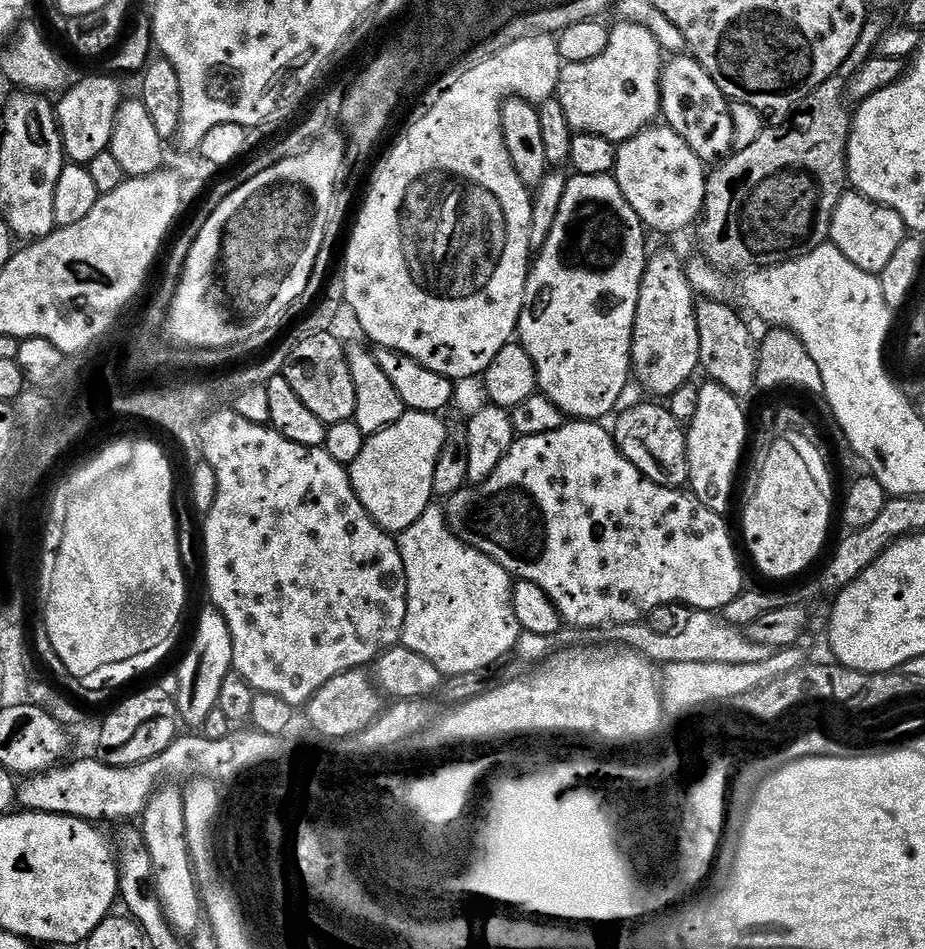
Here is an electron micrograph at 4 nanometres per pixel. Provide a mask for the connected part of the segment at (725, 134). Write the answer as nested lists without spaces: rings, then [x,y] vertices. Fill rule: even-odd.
[[[691,55],[676,56],[663,65],[660,73],[660,112],[662,120],[669,128],[673,128],[690,150],[698,154],[705,162],[720,162],[733,151],[732,123],[730,122],[730,101],[722,94],[722,90],[702,70],[702,66],[693,60]]]

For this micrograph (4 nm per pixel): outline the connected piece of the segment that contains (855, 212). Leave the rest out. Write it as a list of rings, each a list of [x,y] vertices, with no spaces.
[[[855,190],[845,191],[840,197],[832,215],[832,224],[828,227],[828,234],[832,245],[842,250],[842,254],[846,254],[846,258],[850,258],[850,262],[854,262],[858,270],[866,270],[873,274],[886,270],[890,258],[894,258],[898,246],[902,246],[906,239],[906,229],[897,212],[867,200]]]

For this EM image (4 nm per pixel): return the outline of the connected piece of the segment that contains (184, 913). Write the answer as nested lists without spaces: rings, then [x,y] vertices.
[[[162,787],[152,793],[142,813],[142,831],[152,863],[154,891],[160,900],[164,917],[173,929],[196,928],[202,924],[200,889],[192,873],[192,860],[188,857],[188,839],[184,833],[185,797],[172,788]]]

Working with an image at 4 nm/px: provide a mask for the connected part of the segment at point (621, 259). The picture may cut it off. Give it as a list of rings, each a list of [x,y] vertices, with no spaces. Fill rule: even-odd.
[[[576,174],[569,179],[566,195],[562,198],[562,206],[558,206],[558,218],[554,218],[554,226],[550,230],[550,238],[546,238],[542,250],[531,261],[528,285],[525,290],[525,304],[522,306],[518,329],[519,343],[524,345],[536,367],[536,383],[539,391],[547,400],[557,404],[565,417],[593,422],[603,421],[605,419],[603,416],[610,415],[611,417],[617,411],[616,403],[623,398],[624,391],[628,388],[628,376],[630,380],[633,375],[632,328],[636,324],[642,274],[650,255],[649,249],[644,249],[644,235],[646,235],[644,224],[638,218],[638,214],[634,214],[630,202],[626,202],[626,194],[622,194],[615,175],[581,176]]]

